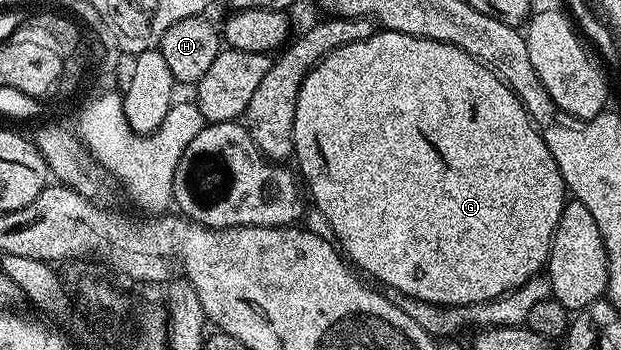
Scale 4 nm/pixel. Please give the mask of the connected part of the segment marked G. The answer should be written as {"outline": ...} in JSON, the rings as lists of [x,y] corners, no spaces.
{"outline":[[[376,31],[364,39],[364,43],[348,43],[348,47],[332,51],[314,65],[312,71],[308,71],[296,99],[293,156],[296,161],[298,157],[298,165],[302,168],[300,177],[308,190],[309,200],[310,197],[314,200],[319,215],[334,232],[333,240],[340,246],[349,264],[359,265],[367,273],[367,278],[383,281],[387,290],[395,289],[395,294],[433,305],[449,307],[484,303],[484,299],[496,299],[511,293],[520,287],[520,283],[539,276],[546,268],[556,223],[568,200],[568,190],[560,175],[560,167],[556,167],[556,159],[552,159],[552,151],[548,151],[520,99],[494,71],[460,47],[407,33]]]}

